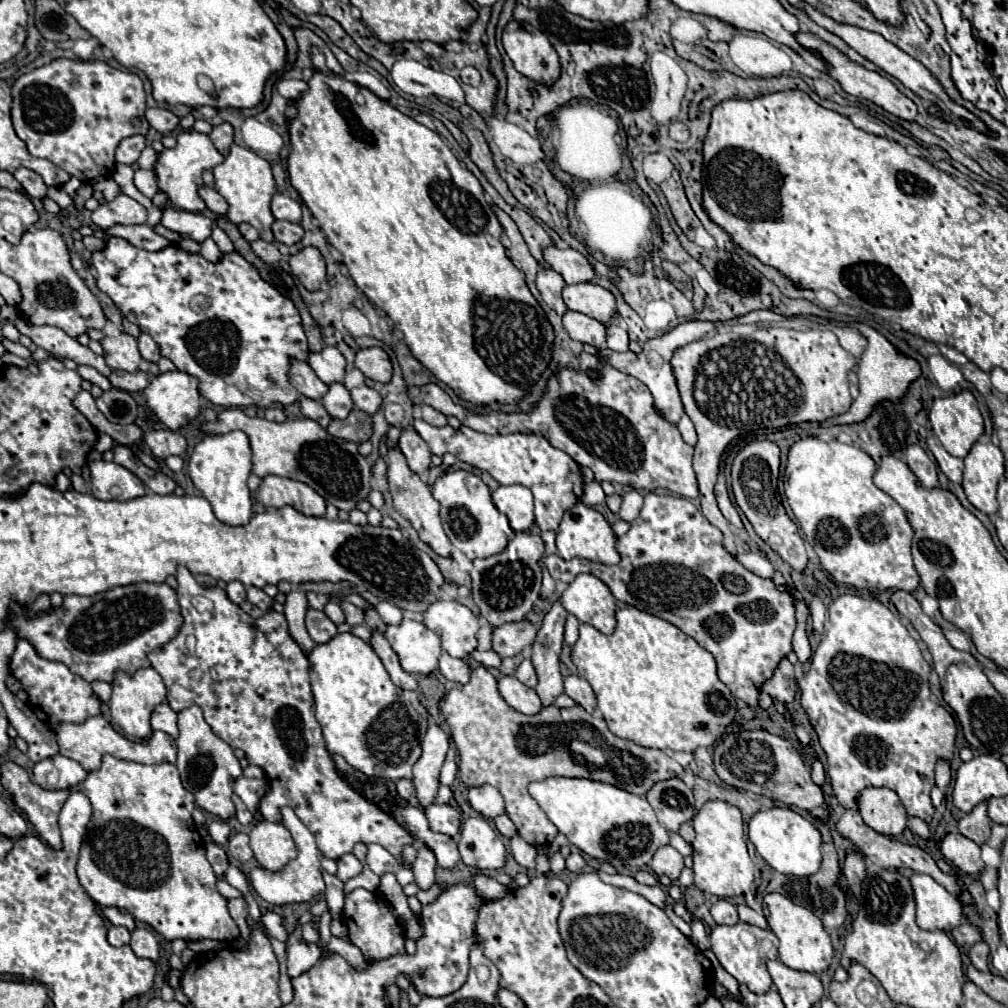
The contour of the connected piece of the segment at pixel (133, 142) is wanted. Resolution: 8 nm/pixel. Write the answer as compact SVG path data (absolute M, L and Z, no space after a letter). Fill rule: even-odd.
M134 135L134 137L120 141L120 145L116 149L116 163L124 163L124 165L136 163L136 159L140 157L140 151L144 147L146 147L146 139L142 135Z

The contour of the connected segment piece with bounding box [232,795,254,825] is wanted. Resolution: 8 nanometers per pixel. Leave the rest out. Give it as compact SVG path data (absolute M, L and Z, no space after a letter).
M234 795L232 799L234 799L234 805L236 805L236 819L238 819L242 825L252 823L252 821L254 821L254 817L252 817L252 813L246 809L246 805L242 803L242 799L240 799L238 795Z

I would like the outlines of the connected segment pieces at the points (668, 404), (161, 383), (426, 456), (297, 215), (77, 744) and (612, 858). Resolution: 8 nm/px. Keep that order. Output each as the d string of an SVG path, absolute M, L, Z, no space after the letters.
M686 321L686 323L680 323L676 329L664 333L662 337L646 341L642 345L640 353L632 353L632 351L618 353L618 351L610 351L610 349L600 349L596 357L598 357L598 361L602 365L612 365L614 369L618 369L618 371L622 371L626 375L632 375L638 381L642 381L650 389L650 393L654 397L656 411L668 423L672 423L672 419L680 419L684 415L684 407L682 407L682 401L680 401L680 393L678 393L678 387L676 387L676 377L672 373L670 359L672 359L676 349L680 349L680 347L684 347L684 345L696 341L696 339L702 339L712 329L714 329L714 323L710 323L710 321Z
M182 371L160 373L144 389L146 407L172 431L200 413L198 379Z
M412 427L402 429L400 439L398 439L398 447L408 461L408 467L414 473L420 475L420 473L426 473L430 469L430 455L432 453L430 453L428 445L424 445L424 439Z
M276 193L272 197L272 213L276 219L284 219L284 221L292 221L292 223L300 223L300 219L302 219L300 205L282 193Z
M88 717L82 725L74 725L74 723L58 723L58 727L54 729L56 733L56 741L60 747L60 755L70 757L74 761L78 761L86 771L96 771L100 769L100 761L106 753L114 755L116 759L126 761L136 761L136 763L164 763L168 761L172 764L176 762L177 747L174 739L170 735L166 735L164 731L154 731L152 737L148 741L131 741L120 735L118 731L114 731L114 727L102 717Z
M550 777L530 783L528 791L558 831L566 835L570 845L576 845L580 851L606 861L616 869L620 869L620 865L646 867L656 849L668 845L668 831L656 821L648 801L614 785L590 779Z

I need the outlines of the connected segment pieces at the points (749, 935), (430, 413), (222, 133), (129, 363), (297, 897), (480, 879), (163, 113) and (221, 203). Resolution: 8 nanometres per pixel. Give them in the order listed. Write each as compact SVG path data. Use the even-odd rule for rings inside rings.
M738 921L732 927L716 925L710 933L710 943L712 943L712 951L718 957L720 965L738 983L744 983L756 995L770 991L772 979L766 971L766 961L778 959L778 937L770 929L760 929L760 927L754 927L754 925L744 923L744 921Z
M422 405L420 409L422 409L422 419L424 419L426 423L430 423L430 425L434 425L434 427L444 427L444 425L448 425L446 417L444 417L440 411L432 409L430 405Z
M222 123L222 125L214 127L214 129L212 129L212 133L210 133L210 139L212 139L214 147L216 147L222 155L226 155L226 153L228 153L228 149L230 149L230 145L234 143L232 125L230 125L230 123Z
M120 333L118 337L104 337L100 345L104 349L104 359L110 369L122 369L134 373L142 367L142 355L132 335Z
M286 807L282 809L282 823L286 825L286 829L290 831L290 835L294 839L300 839L300 847L298 847L298 859L290 861L284 869L280 869L278 873L268 873L262 867L252 869L250 873L250 881L254 891L268 903L272 905L288 905L288 903L308 903L318 895L324 895L324 881L322 881L322 867L320 867L320 851L316 847L314 835L310 833L310 829L296 817L296 813Z
M474 875L474 891L484 899L484 901L494 901L494 899L500 899L506 895L508 887L500 885L498 881L494 879L488 879L484 875Z
M146 109L146 119L148 119L150 127L154 127L156 131L160 131L162 135L172 133L178 127L178 121L180 121L168 109Z
M202 187L202 189L198 189L200 191L200 197L206 201L206 205L208 205L208 209L212 211L212 213L216 213L216 215L226 215L226 211L228 211L228 203L224 201L224 197L218 193L218 191L214 191L214 189L210 189L210 187Z

